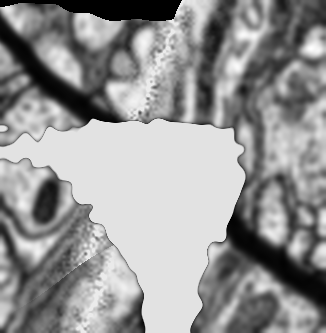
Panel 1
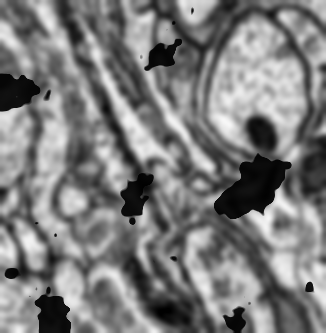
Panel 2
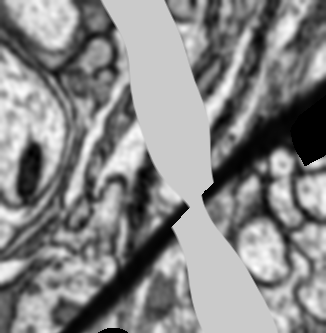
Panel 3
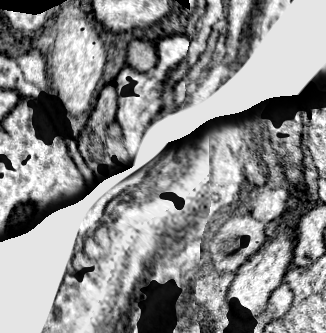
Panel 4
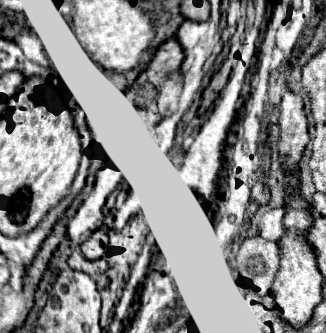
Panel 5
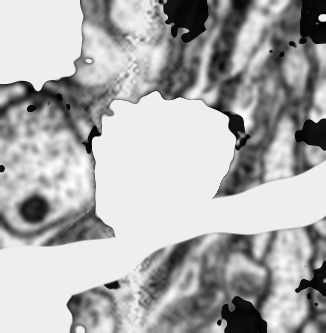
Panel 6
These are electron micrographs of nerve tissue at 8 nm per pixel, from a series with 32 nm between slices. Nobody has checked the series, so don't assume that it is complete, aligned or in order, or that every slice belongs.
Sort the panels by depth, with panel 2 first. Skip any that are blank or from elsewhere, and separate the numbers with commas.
2, 3, 4, 5, 1, 6

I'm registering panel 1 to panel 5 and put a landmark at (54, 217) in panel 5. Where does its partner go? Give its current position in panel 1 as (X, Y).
(78, 212)

